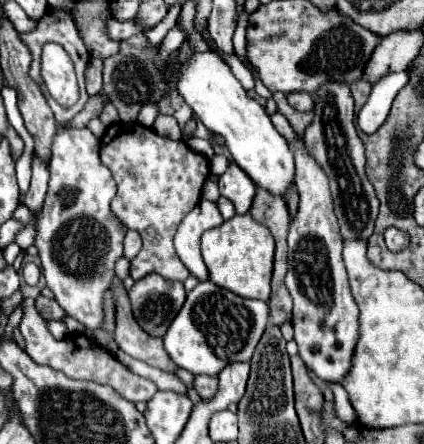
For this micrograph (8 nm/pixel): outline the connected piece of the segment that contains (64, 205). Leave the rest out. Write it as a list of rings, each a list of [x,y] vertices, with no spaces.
[[[60,130],[54,138],[52,160],[50,160],[50,188],[46,194],[44,210],[38,216],[38,236],[36,248],[40,250],[42,274],[48,288],[54,292],[54,300],[66,310],[68,316],[82,322],[88,330],[100,328],[102,314],[102,294],[108,290],[114,278],[114,262],[122,256],[122,238],[126,228],[114,218],[110,210],[110,200],[116,194],[116,182],[106,166],[102,166],[98,156],[100,140],[86,130]]]

